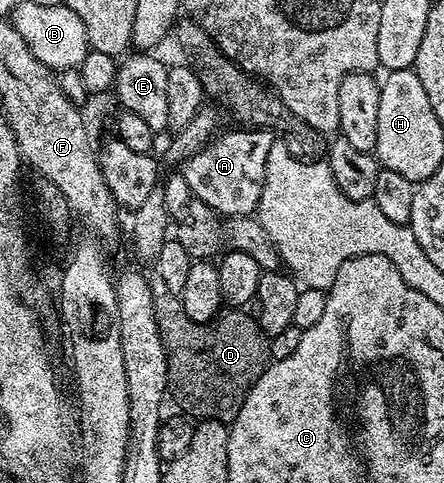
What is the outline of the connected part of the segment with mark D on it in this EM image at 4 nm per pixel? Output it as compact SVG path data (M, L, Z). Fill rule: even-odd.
M224 309L205 323L190 321L190 317L182 313L157 314L158 333L161 335L168 366L167 390L177 404L194 403L194 393L199 387L232 387L236 400L229 405L228 415L224 411L215 412L214 418L227 424L229 420L238 417L238 409L242 409L250 389L258 377L262 377L270 362L269 336L260 327L259 318L248 313L244 309Z

